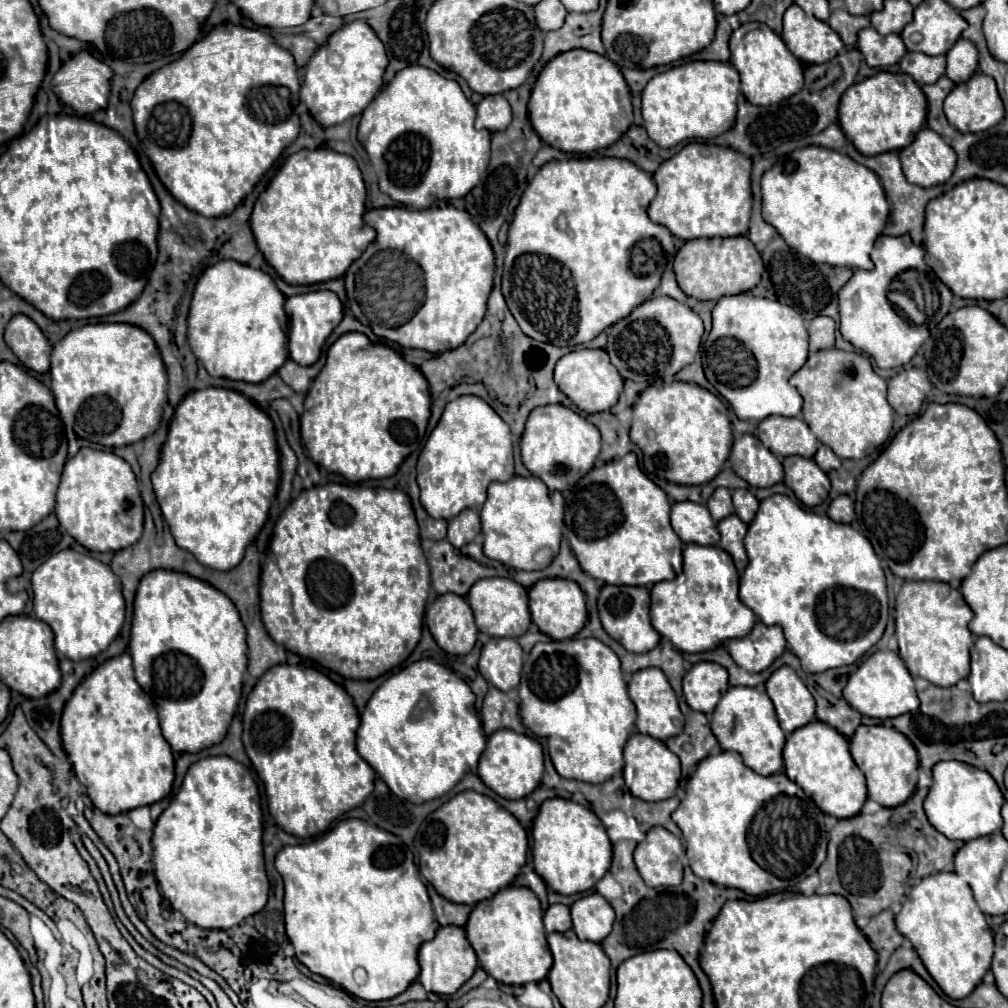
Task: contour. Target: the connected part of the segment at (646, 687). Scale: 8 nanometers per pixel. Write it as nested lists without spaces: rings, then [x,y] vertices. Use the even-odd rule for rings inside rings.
[[[648,667],[648,669],[640,669],[632,675],[630,683],[628,683],[628,695],[634,701],[636,709],[638,709],[638,719],[636,719],[636,727],[640,733],[656,737],[658,741],[664,741],[668,737],[674,737],[678,733],[682,733],[684,727],[684,715],[680,713],[678,707],[678,699],[674,689],[670,687],[666,675],[662,669],[656,667]]]

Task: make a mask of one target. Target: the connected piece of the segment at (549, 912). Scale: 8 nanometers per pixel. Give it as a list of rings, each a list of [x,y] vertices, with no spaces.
[[[550,905],[544,913],[544,927],[546,933],[554,933],[554,931],[568,931],[572,929],[572,919],[570,919],[570,907],[566,905]]]

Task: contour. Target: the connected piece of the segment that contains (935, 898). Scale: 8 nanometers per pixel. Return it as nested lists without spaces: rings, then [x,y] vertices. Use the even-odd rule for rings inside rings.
[[[934,873],[924,877],[916,887],[912,887],[906,901],[902,903],[902,911],[896,915],[896,927],[904,937],[912,941],[914,949],[918,951],[920,959],[924,961],[934,981],[952,999],[966,997],[982,981],[984,973],[990,967],[990,961],[994,955],[992,929],[988,927],[984,913],[974,901],[970,885],[956,873]]]

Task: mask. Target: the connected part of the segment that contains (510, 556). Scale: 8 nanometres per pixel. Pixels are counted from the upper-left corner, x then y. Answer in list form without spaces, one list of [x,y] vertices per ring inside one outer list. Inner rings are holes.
[[[512,477],[504,483],[492,483],[488,487],[488,499],[480,511],[482,519],[482,535],[484,535],[484,555],[496,559],[514,569],[544,569],[546,561],[538,561],[536,557],[556,557],[562,539],[562,523],[564,523],[564,499],[560,491],[548,489],[538,477]]]

